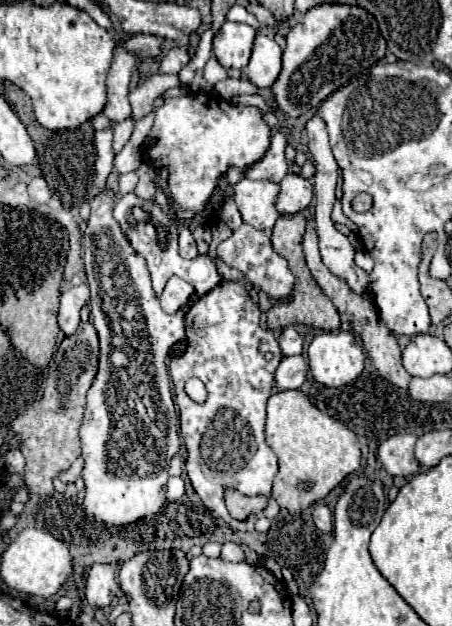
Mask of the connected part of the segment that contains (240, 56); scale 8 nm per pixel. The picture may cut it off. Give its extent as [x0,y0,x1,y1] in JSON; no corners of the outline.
[213,21,255,69]

